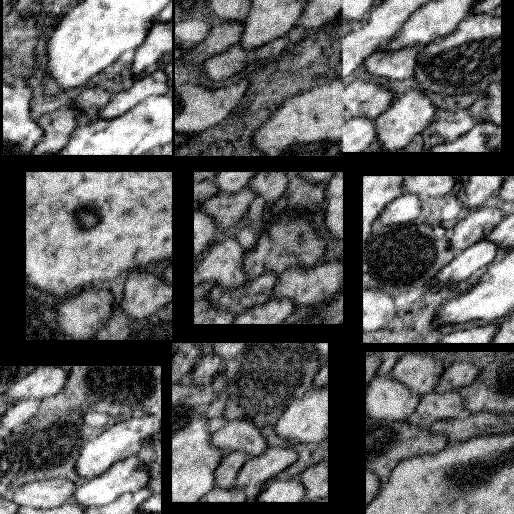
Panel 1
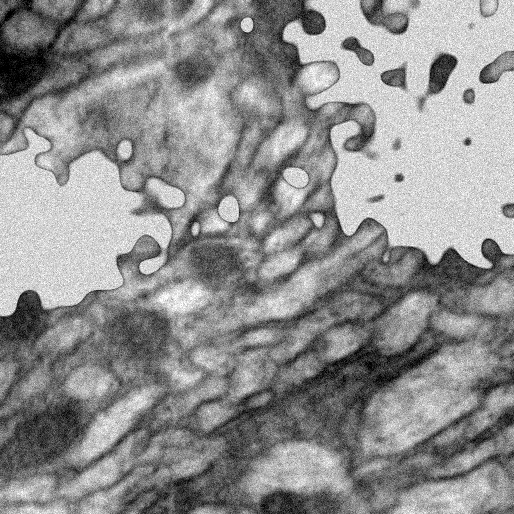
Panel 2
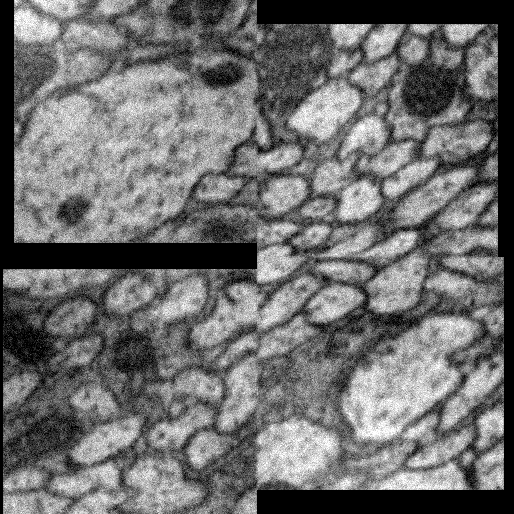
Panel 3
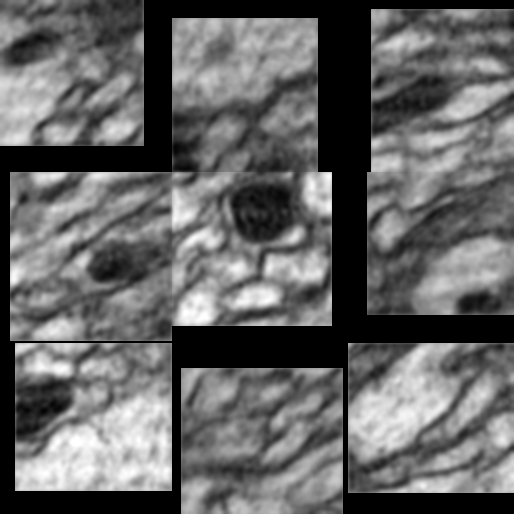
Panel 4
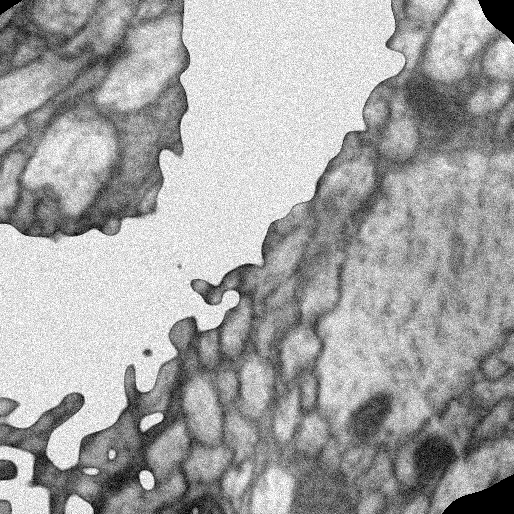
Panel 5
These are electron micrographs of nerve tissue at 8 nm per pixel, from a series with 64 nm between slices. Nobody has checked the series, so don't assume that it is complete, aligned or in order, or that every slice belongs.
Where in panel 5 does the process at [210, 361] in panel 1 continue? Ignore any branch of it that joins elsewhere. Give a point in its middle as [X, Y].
[379, 471]

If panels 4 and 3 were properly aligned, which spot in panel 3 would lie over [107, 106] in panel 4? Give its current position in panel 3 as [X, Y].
[277, 169]

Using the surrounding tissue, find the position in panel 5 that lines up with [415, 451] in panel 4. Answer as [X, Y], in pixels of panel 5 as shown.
[29, 139]

